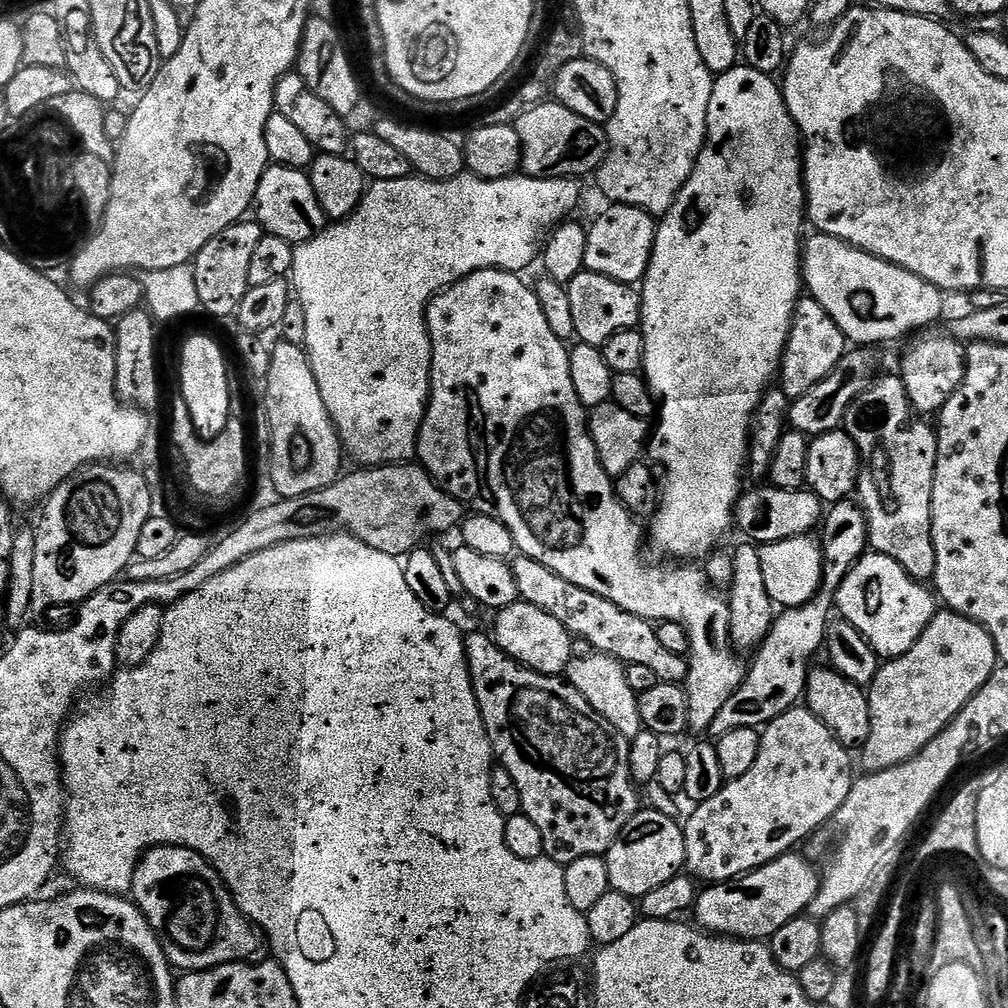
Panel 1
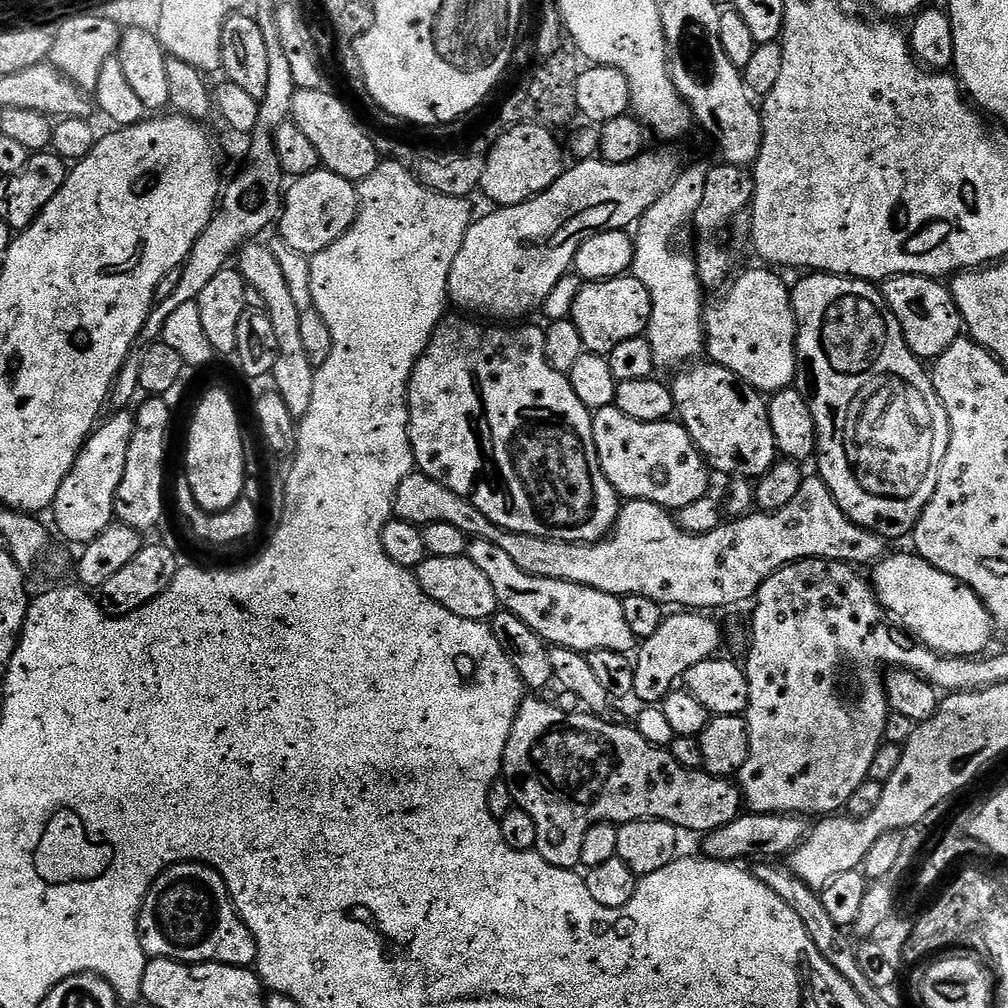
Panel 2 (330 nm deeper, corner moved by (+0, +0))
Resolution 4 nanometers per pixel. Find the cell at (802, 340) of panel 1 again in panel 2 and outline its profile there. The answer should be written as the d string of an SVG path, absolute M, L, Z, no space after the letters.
M768 266L759 267L752 268L741 276L739 273L727 285L723 293L725 296L717 304L709 303L705 307L706 356L711 363L738 374L738 378L742 378L757 392L775 394L796 383L796 315L792 309L792 293L789 285L784 285L783 278L779 276L781 273Z

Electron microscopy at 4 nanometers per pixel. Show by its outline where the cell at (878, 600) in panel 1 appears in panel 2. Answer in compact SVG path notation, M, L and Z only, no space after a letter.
M909 554L909 556L885 555L871 569L871 572L870 583L877 600L925 648L949 658L954 656L976 658L989 651L988 643L992 640L992 632L994 633L992 615L988 613L987 606L980 601L978 594L974 594L974 590L970 590L970 586L966 586L958 578L954 578L934 566L930 566L930 562L926 562L921 556L915 554Z

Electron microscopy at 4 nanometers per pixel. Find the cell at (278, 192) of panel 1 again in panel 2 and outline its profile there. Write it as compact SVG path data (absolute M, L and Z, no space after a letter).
M321 166L315 172L295 177L287 185L278 217L279 239L303 256L317 256L355 227L360 209L357 185Z

